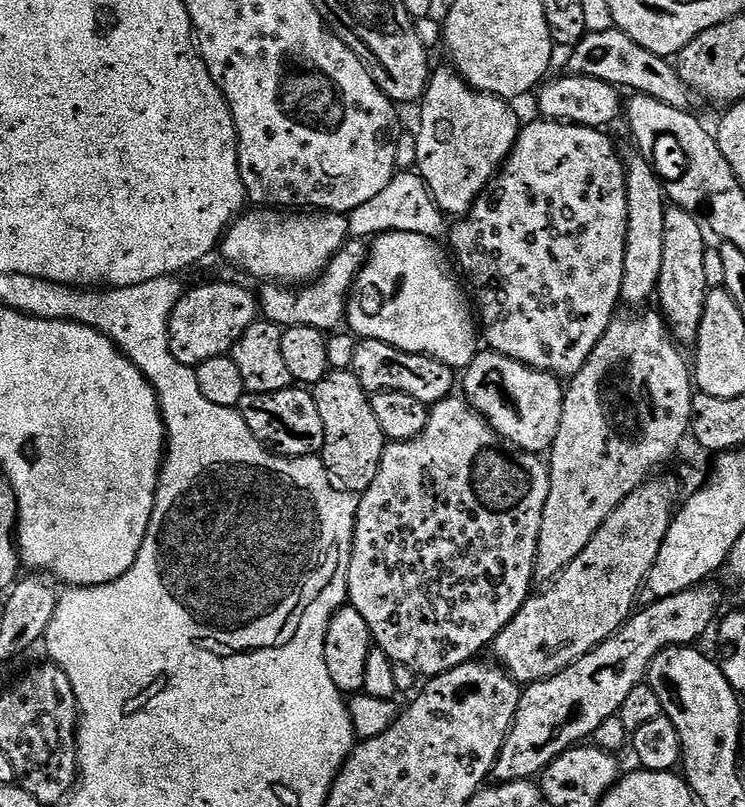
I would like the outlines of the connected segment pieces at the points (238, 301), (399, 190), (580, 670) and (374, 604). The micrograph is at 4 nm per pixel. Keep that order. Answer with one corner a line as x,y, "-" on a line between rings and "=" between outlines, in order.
200,284
197,288
189,287
174,306
168,319
168,345
170,354
186,366
195,368
197,364
210,358
218,358
231,353
233,346
246,334
246,330
258,318
258,296
255,291
243,288
240,284
=
402,170
393,176
391,182
377,197
370,198
348,215
348,233
353,239
368,240
382,233
398,232
421,234
433,240
445,239
450,232
448,218
434,202
425,180
418,172
=
709,586
688,588
685,592
674,594
670,598
652,600
649,608
641,607
632,613
617,632
606,642
602,642
592,652
587,652
581,660
574,661
569,668
554,674
548,680
537,680
529,684
520,693
518,710
508,731
506,742
502,746
496,765
492,767
491,779
505,784
515,780
532,780
539,777
552,761
571,748
583,745
595,734
598,726
606,722
606,718
617,715
622,701
634,690
634,686
645,683
648,668
652,660
667,648
682,648
695,645
708,632
708,627
718,620
716,611
720,608
720,596
=
453,394
448,396
442,402
431,405
428,410
428,421
422,430
420,436
415,436
413,440
398,440
389,443
385,447
382,454
382,462
378,470
378,478
374,478
374,482
370,482
370,486
359,497
360,506
356,515
356,533
354,534
354,542
352,543
352,557
350,558
350,574
348,575
348,604
354,610
358,610
358,614
362,614
362,618
366,618
366,626
370,626
370,634
374,641
375,647
381,648
386,655
392,660
393,664
401,663
408,666
416,672
420,678
431,678
433,676
441,676
450,670
454,670
458,666
468,663
469,660
475,660
481,655
480,652
489,647
492,641
498,638
498,634
502,634
502,630
506,630
506,626
518,614
518,610
522,610
524,603
528,601
530,593
533,591
532,580
536,576
536,551
538,550
538,530
542,530
542,510
546,506
546,498
550,494
550,474
548,473
547,463
535,452
524,452
521,448
516,448
513,444
503,440
495,430
489,426
488,421
484,419
480,413
472,409
472,405
464,399
463,395

